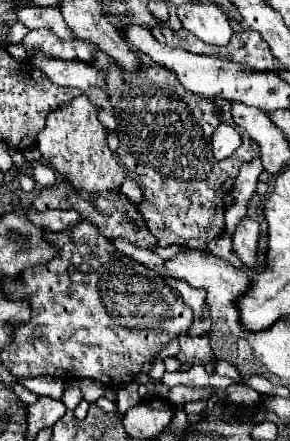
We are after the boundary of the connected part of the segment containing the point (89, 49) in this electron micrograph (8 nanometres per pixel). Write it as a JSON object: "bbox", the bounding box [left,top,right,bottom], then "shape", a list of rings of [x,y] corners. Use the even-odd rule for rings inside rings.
{"bbox":[23,29,260,247],"shape":[[[47,29],[29,31],[23,39],[27,51],[31,47],[41,47],[47,55],[65,61],[83,61],[107,71],[107,95],[117,117],[119,129],[119,161],[137,175],[139,185],[143,187],[145,201],[139,205],[139,211],[147,223],[147,229],[155,235],[159,247],[169,247],[183,243],[191,237],[217,239],[225,227],[225,195],[227,189],[233,189],[235,177],[241,163],[249,162],[260,156],[258,145],[248,136],[241,135],[242,147],[235,155],[217,161],[211,151],[211,137],[219,123],[239,129],[231,115],[229,105],[223,101],[223,115],[213,115],[213,99],[193,95],[177,81],[175,73],[157,65],[147,55],[137,51],[129,41],[129,49],[141,59],[141,71],[127,73],[115,61],[107,59],[97,45],[83,39],[63,41]],[[247,141],[251,146],[247,146]]]}

